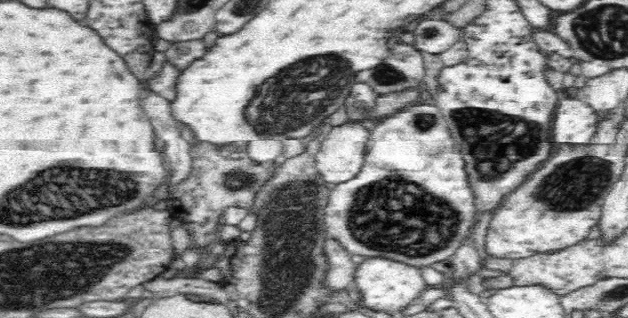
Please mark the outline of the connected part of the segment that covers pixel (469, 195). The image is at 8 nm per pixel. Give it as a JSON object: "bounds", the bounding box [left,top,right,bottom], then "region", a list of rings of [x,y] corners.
{"bounds":[323,104,479,270],"region":[[[436,104],[413,105],[375,125],[375,129],[370,129],[363,160],[365,163],[355,177],[329,190],[323,215],[327,237],[335,237],[357,261],[363,257],[385,257],[419,270],[437,261],[449,261],[471,238],[479,218],[475,195],[465,173],[461,151],[451,139]]]}

